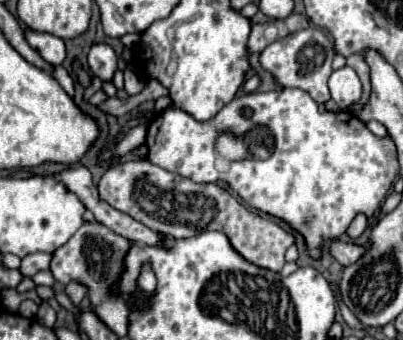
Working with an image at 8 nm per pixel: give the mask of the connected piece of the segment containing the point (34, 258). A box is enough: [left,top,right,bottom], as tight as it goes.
[20,253,52,277]

